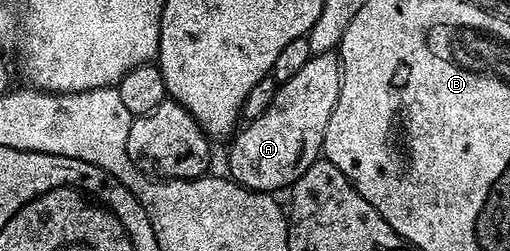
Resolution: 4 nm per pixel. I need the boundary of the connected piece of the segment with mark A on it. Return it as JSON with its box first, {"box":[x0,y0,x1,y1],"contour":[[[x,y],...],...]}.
{"box":[227,52,340,194],"contour":[[[335,52],[313,53],[312,58],[300,68],[290,80],[283,82],[274,95],[274,103],[258,115],[258,119],[247,122],[240,134],[231,138],[232,146],[228,149],[227,176],[245,189],[254,189],[257,193],[275,194],[276,189],[287,190],[321,156],[324,147],[326,127],[330,115],[338,103],[340,94],[340,59]]]}

